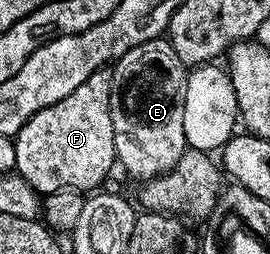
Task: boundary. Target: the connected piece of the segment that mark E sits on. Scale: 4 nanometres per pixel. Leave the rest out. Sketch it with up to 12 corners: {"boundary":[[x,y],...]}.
{"boundary":[[171,40],[110,73],[118,166],[138,181],[188,150],[188,68]]}

